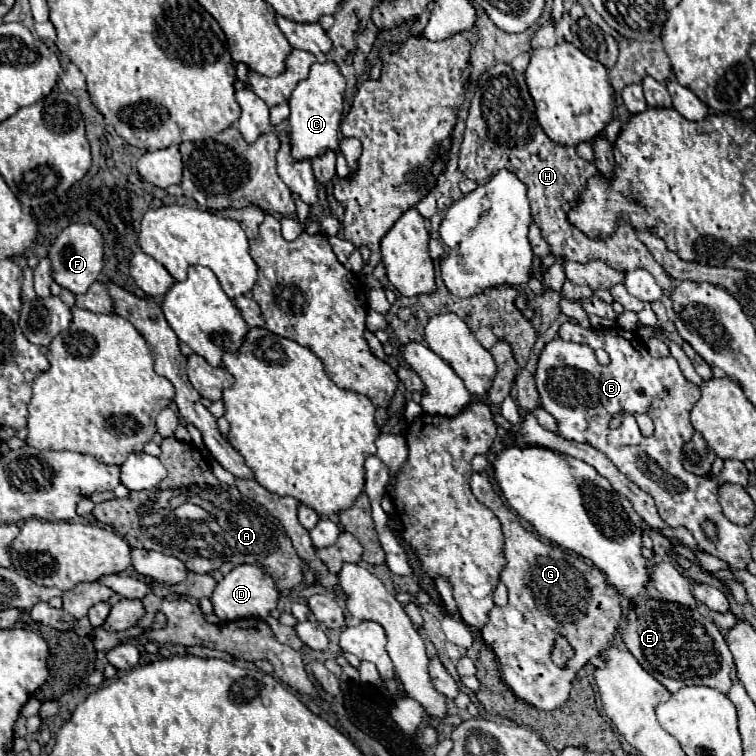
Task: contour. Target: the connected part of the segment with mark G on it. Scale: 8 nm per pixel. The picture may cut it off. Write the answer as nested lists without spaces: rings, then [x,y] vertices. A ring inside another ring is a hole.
[[[485,471],[471,475],[471,491],[497,515],[499,521],[503,521],[503,553],[507,557],[501,581],[509,591],[509,603],[505,607],[491,609],[481,635],[501,663],[503,681],[519,699],[543,711],[559,709],[567,703],[573,677],[591,663],[591,659],[599,657],[607,645],[611,645],[611,639],[623,619],[619,595],[605,583],[603,575],[593,565],[581,561],[577,553],[565,553],[557,545],[543,543],[535,533],[527,531],[521,525],[519,515],[505,505],[499,493],[495,493]],[[557,631],[575,649],[575,657],[565,669],[551,661]]]

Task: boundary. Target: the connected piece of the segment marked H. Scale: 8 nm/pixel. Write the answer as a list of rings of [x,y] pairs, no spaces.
[[[497,63],[481,73],[475,95],[471,99],[459,153],[459,169],[469,179],[483,185],[503,167],[507,167],[527,185],[533,221],[541,227],[543,237],[549,241],[551,251],[557,257],[579,263],[603,259],[613,269],[625,273],[633,269],[647,269],[663,289],[673,285],[661,265],[655,263],[647,247],[635,237],[635,231],[627,225],[627,221],[619,221],[615,233],[607,239],[587,237],[581,229],[575,229],[575,225],[567,221],[567,213],[575,207],[575,203],[581,201],[581,193],[587,187],[587,181],[599,175],[599,171],[595,163],[581,159],[575,147],[557,145],[543,133],[535,117],[535,105],[527,89],[525,75],[519,71],[513,73],[513,67],[507,63]]]

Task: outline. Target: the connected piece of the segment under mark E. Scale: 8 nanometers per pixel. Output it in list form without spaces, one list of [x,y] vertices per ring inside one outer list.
[[[641,599],[637,607],[629,609],[621,635],[641,667],[671,693],[685,685],[707,685],[721,693],[727,693],[731,687],[731,673],[735,669],[731,651],[715,623],[701,617],[697,609],[657,599]]]

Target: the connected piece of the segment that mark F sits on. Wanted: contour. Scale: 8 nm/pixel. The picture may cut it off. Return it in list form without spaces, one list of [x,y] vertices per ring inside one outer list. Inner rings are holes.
[[[73,223],[65,227],[55,243],[49,249],[49,259],[53,261],[53,279],[59,283],[63,289],[69,289],[75,295],[87,293],[91,283],[97,281],[99,271],[103,267],[103,239],[101,233],[93,225],[83,225],[83,223]]]

